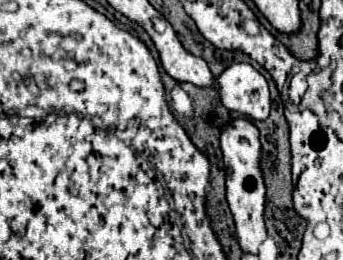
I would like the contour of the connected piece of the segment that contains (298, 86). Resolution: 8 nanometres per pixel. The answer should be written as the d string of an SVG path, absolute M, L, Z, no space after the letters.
M291 78L288 88L288 95L290 97L290 100L293 100L293 102L297 103L302 98L306 90L306 81L292 80Z

